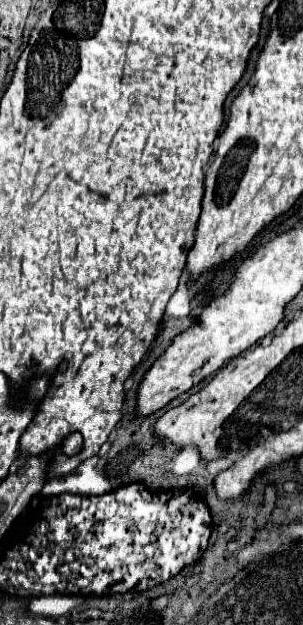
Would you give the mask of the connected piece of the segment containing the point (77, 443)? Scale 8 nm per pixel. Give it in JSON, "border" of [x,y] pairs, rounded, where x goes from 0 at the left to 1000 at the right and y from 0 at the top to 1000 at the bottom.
{"border":[[[234,694],[215,707],[208,707],[208,714],[201,714],[201,723],[221,723],[228,730],[241,730],[241,726],[261,726],[274,715],[274,701],[261,698],[261,694]]]}

